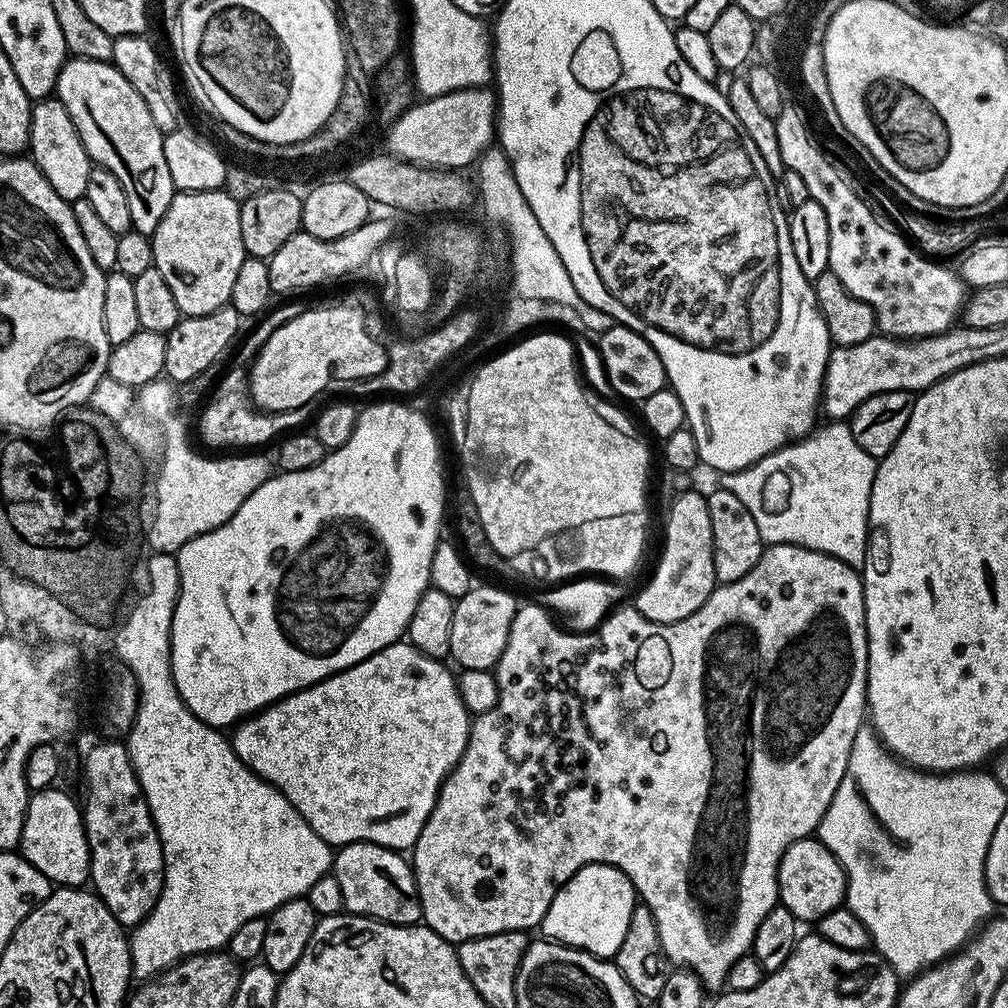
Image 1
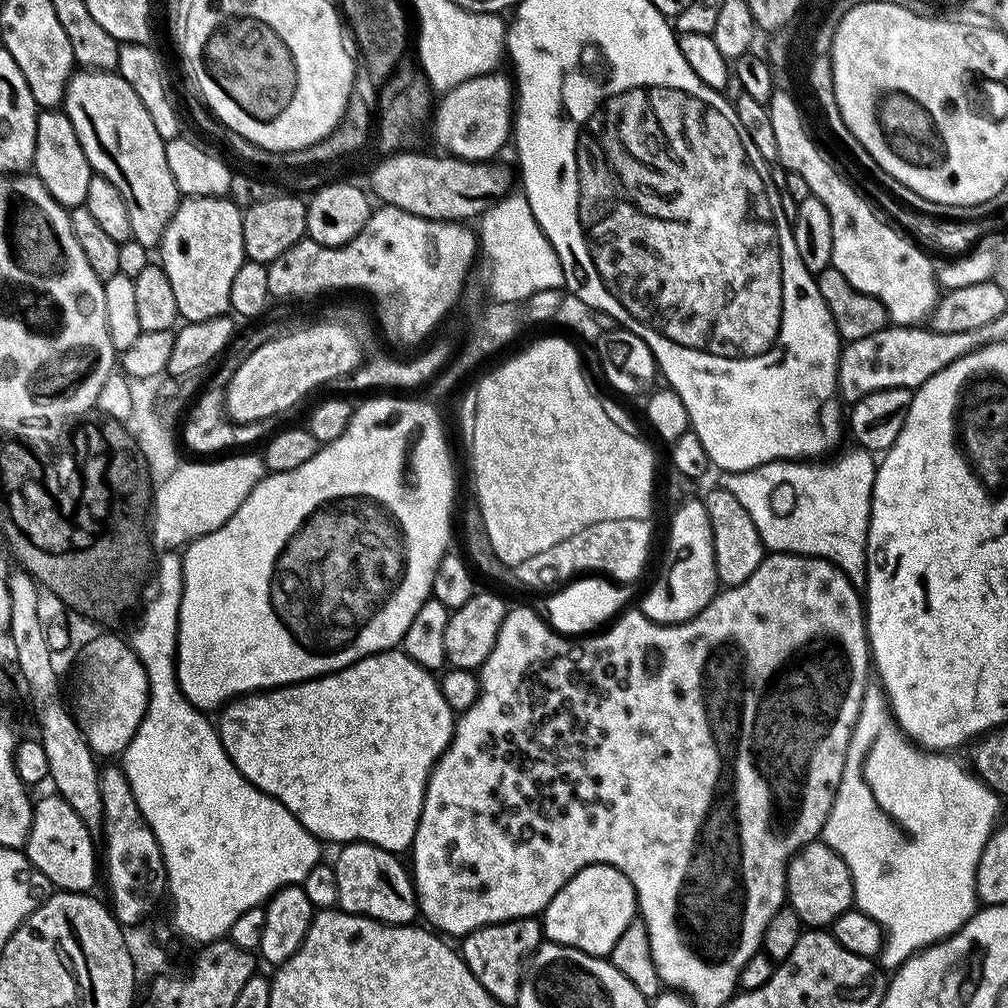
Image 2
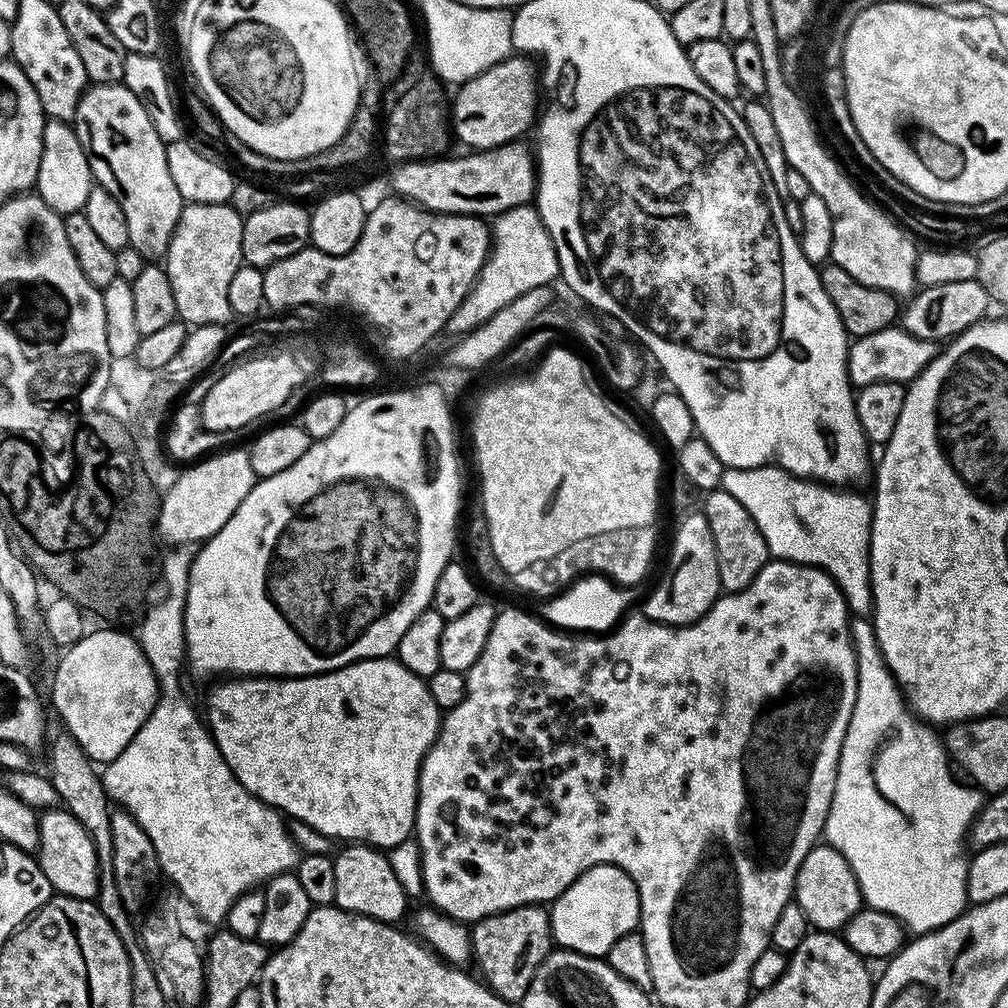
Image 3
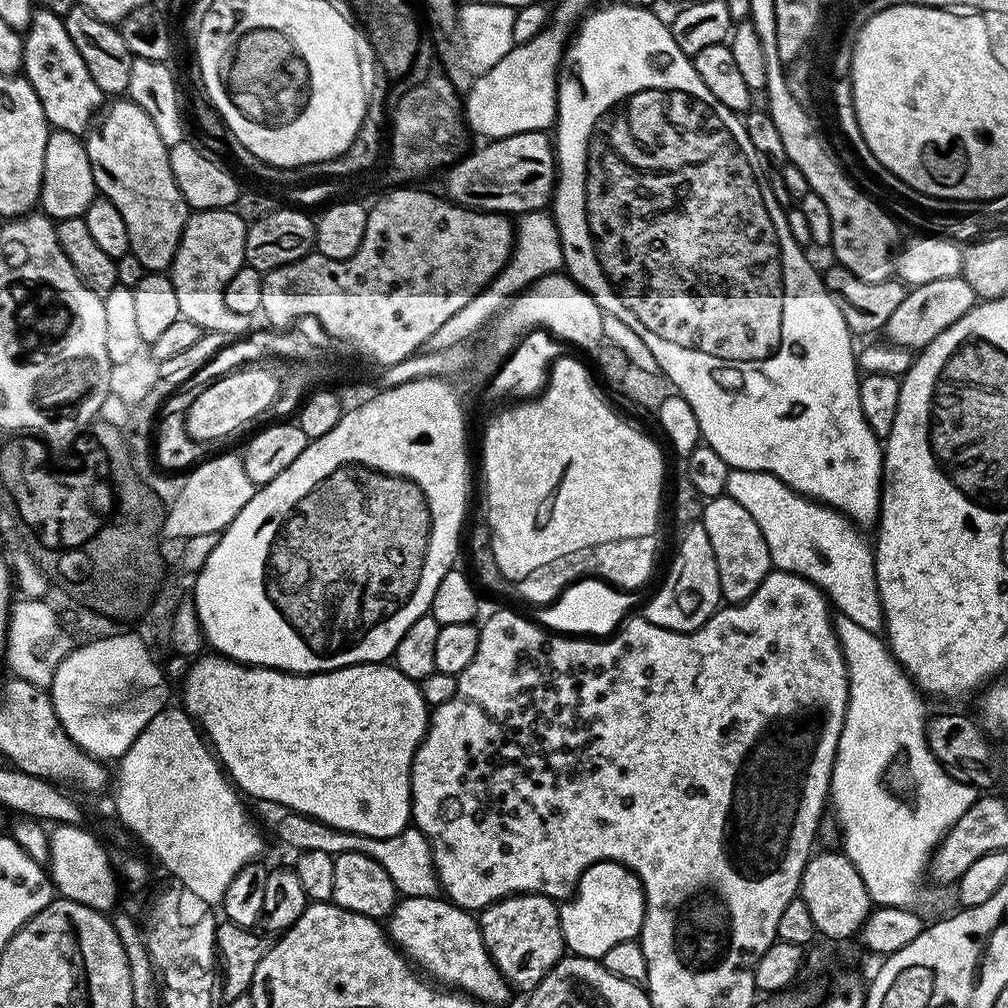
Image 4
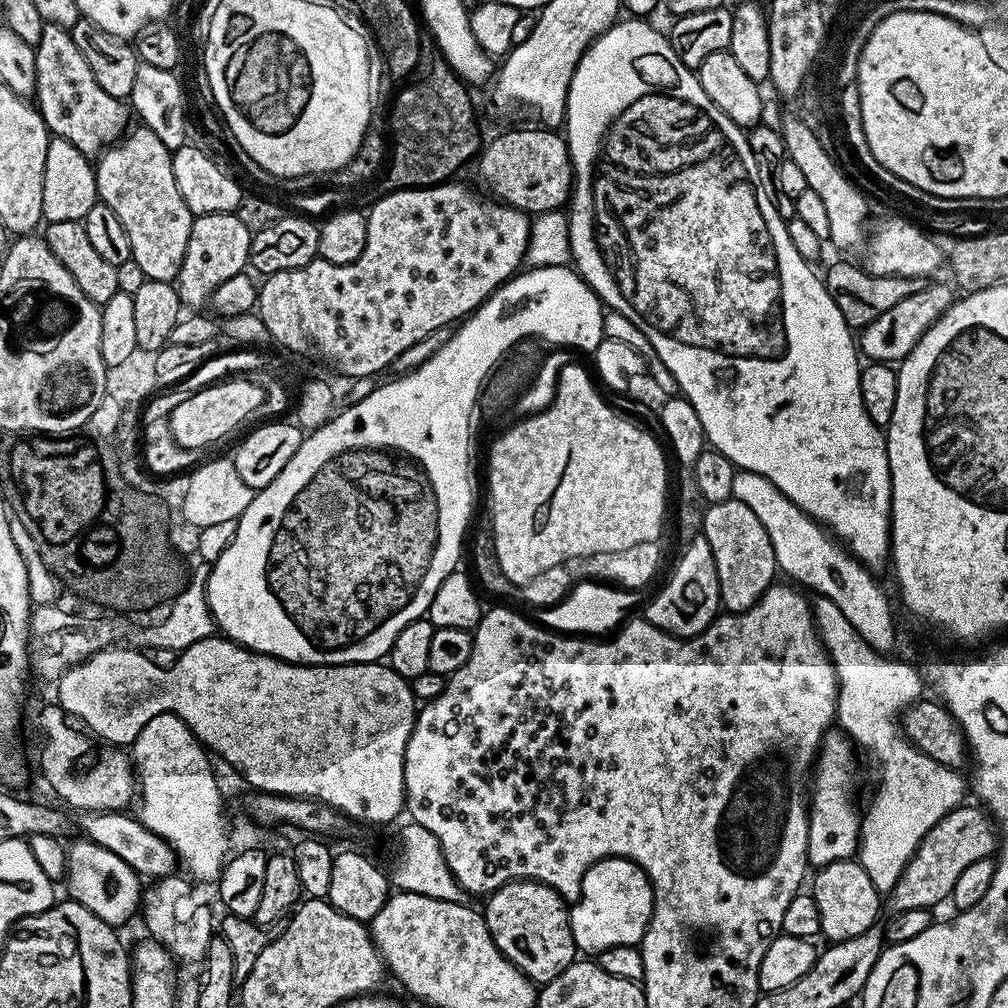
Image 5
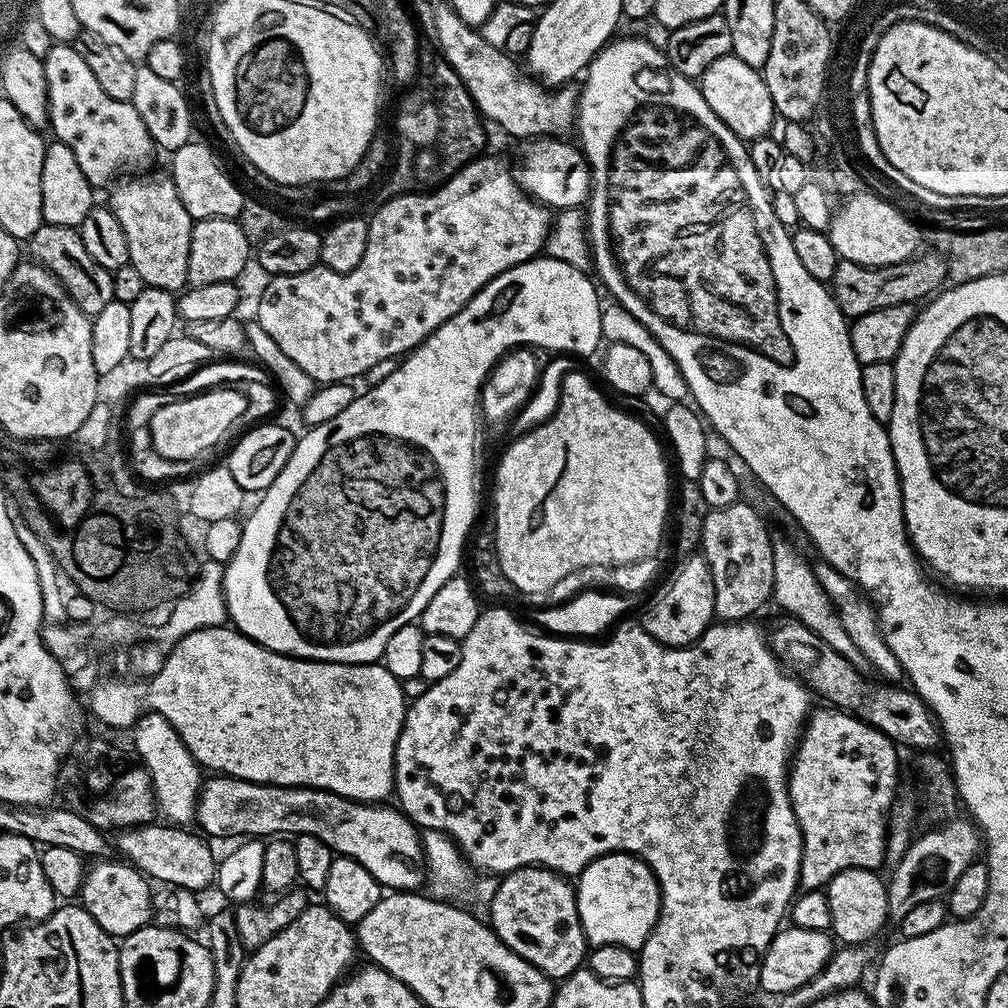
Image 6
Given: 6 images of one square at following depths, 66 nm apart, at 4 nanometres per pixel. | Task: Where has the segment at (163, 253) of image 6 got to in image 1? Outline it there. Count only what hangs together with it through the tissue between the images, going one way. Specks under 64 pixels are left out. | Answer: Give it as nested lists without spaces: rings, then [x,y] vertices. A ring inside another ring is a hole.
[[[69,58],[60,68],[54,96],[66,106],[93,165],[110,170],[122,182],[133,229],[151,236],[178,190],[170,178],[170,166],[166,166],[165,133],[154,126],[138,90],[109,61]]]

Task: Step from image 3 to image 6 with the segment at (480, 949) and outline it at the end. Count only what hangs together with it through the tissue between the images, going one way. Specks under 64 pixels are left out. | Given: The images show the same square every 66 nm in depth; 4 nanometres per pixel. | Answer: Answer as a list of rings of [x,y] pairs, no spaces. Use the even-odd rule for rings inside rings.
[[[533,866],[507,873],[500,881],[490,911],[490,927],[496,937],[552,981],[565,980],[585,963],[590,945],[582,930],[576,890],[559,872]]]

